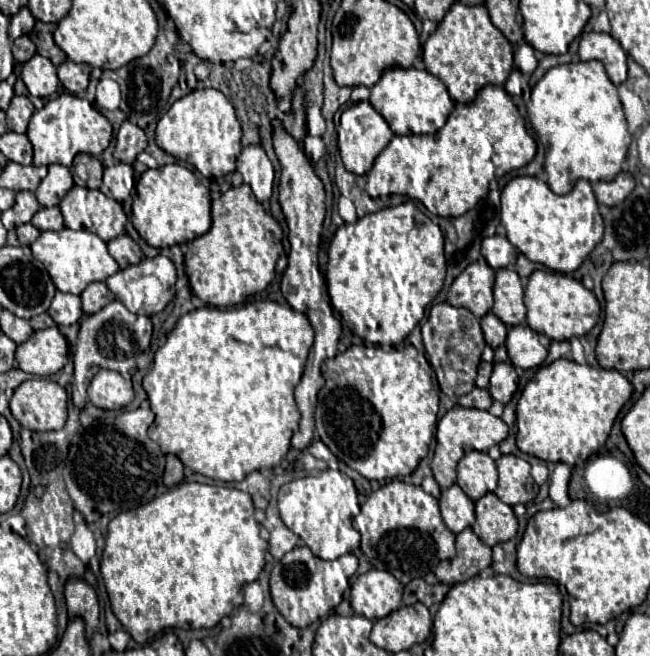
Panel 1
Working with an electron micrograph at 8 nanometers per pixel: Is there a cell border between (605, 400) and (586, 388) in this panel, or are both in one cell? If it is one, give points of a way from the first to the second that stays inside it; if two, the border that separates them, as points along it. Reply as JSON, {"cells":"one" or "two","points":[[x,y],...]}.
{"cells":"one","points":[[596,407]]}

